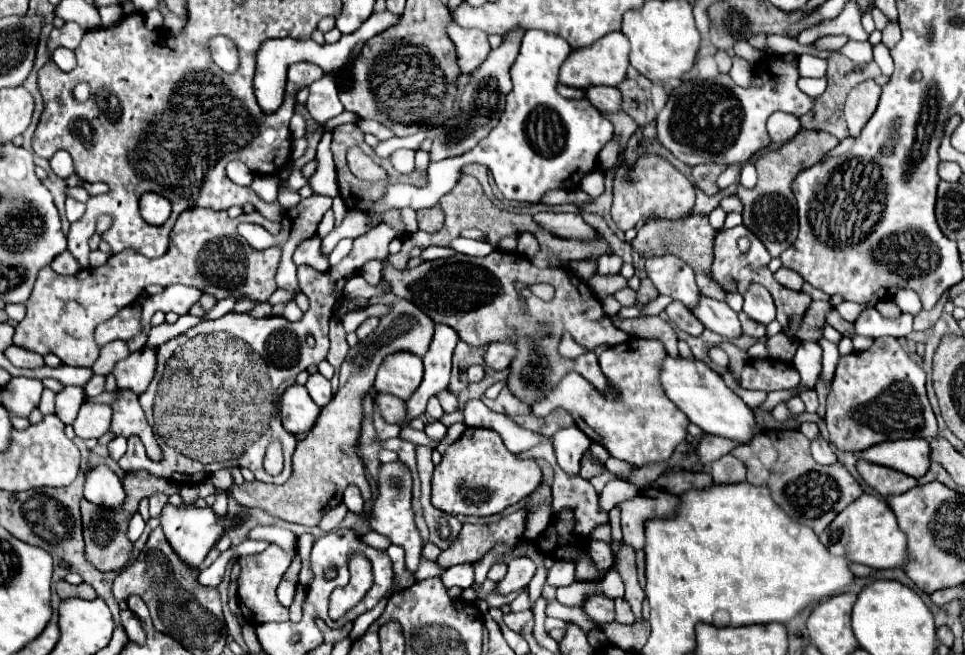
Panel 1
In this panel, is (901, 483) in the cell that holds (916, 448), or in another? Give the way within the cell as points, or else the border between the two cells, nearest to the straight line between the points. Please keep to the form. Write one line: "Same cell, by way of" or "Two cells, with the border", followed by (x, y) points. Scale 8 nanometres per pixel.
Two cells, with the border (858, 460), (863, 459), (864, 461), (869, 461), (873, 464), (883, 465), (898, 470), (900, 473), (911, 475), (912, 477), (915, 477), (917, 480)

